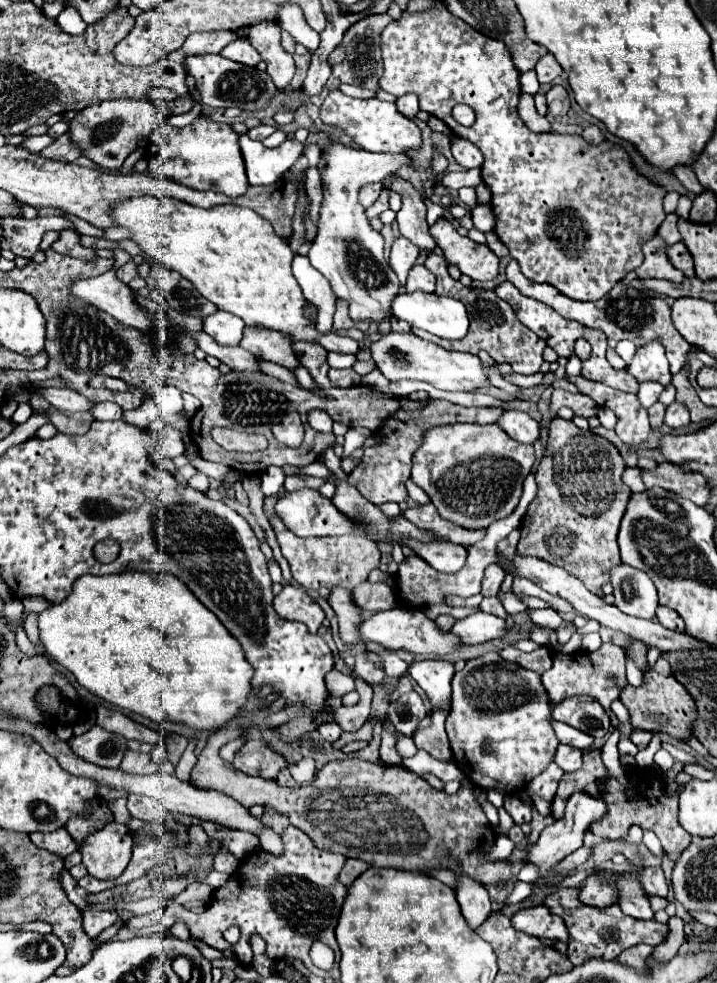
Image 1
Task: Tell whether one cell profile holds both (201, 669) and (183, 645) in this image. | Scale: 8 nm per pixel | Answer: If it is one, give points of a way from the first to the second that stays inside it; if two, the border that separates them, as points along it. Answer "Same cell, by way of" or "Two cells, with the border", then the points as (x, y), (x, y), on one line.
Same cell, by way of (187, 652)

